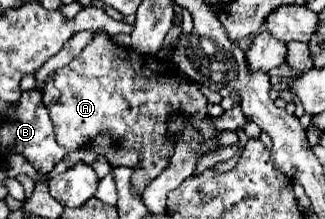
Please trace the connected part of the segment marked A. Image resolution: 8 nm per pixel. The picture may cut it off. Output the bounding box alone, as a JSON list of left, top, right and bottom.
[41,31,221,195]

